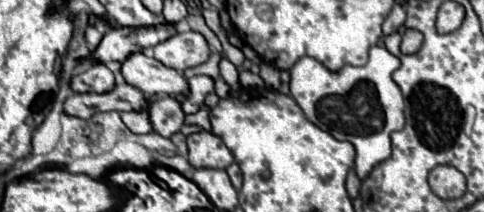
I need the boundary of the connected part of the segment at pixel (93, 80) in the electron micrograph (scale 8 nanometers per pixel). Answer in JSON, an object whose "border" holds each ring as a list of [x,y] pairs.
{"border":[[[92,65],[84,69],[84,93],[106,93],[114,87],[114,75],[104,65]]]}

